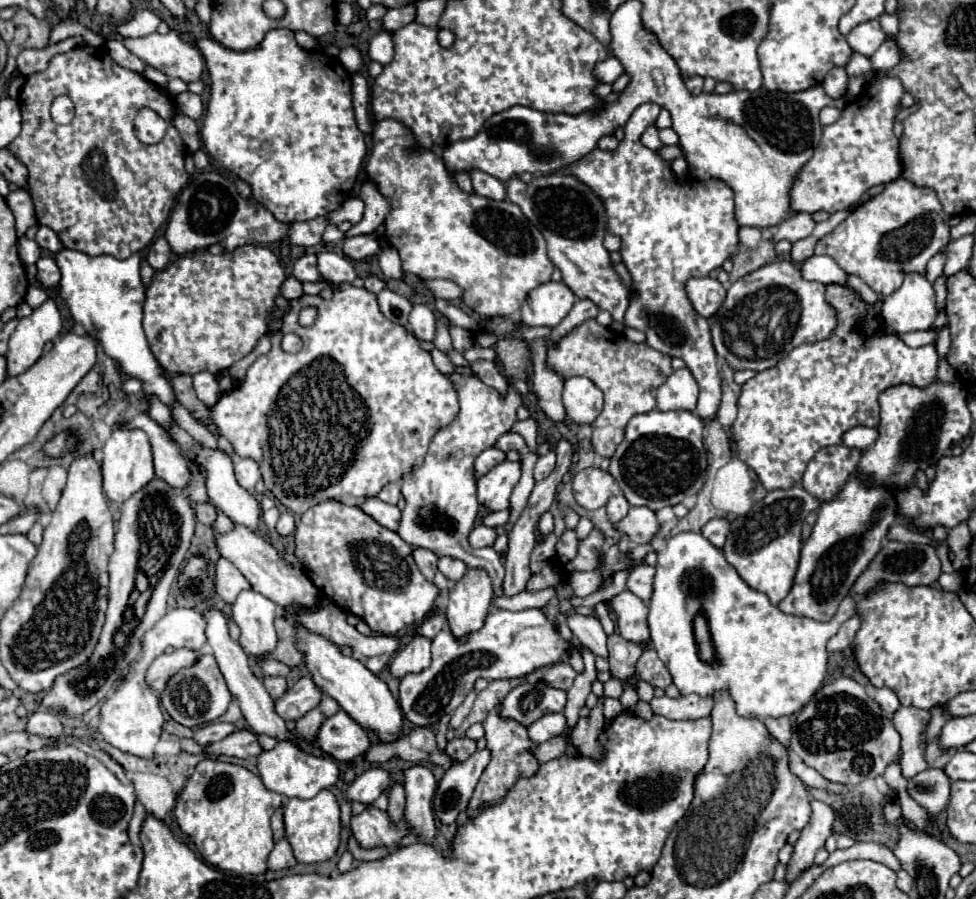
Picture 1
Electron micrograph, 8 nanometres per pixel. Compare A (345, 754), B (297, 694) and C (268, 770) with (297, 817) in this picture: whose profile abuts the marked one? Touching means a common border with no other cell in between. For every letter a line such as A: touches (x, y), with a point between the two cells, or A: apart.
A: apart
B: apart
C: touches (310, 797)

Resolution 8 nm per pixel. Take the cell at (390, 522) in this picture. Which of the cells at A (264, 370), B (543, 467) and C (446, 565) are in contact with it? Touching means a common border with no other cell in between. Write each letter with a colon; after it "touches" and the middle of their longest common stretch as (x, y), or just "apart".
A: touches (367, 497)
B: apart
C: apart

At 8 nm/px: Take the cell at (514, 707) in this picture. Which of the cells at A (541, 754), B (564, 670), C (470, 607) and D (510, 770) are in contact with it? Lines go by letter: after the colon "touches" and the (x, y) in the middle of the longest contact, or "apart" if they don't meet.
A: apart
B: touches (552, 685)
C: apart
D: touches (510, 717)

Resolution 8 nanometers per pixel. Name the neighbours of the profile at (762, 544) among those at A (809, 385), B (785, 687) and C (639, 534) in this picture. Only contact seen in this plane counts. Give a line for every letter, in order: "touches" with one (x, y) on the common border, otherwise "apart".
A: touches (811, 493)
B: touches (745, 581)
C: apart

